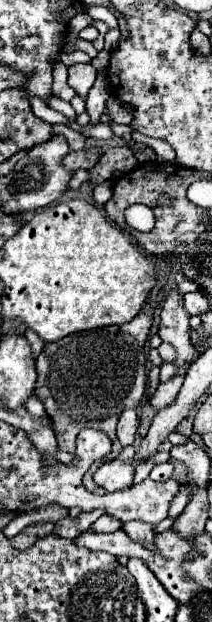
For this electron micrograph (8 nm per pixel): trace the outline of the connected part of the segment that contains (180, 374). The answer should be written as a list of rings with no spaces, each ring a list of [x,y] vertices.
[[[188,365],[184,366],[184,368],[178,370],[176,375],[168,382],[159,384],[155,393],[149,399],[149,403],[156,412],[164,409],[174,402],[184,382],[188,367]]]

